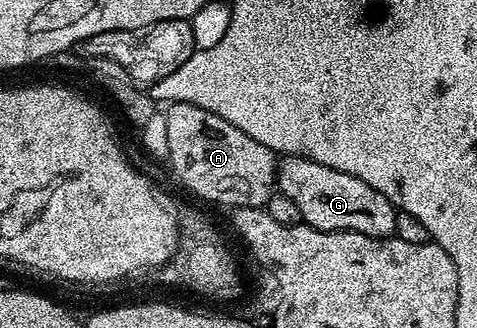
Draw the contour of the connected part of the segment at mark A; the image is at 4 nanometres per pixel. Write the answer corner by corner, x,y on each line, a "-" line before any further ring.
171,103
166,110
166,133
170,140
167,161
188,190
193,190
208,202
235,208
259,206
264,208
277,189
277,155
266,144
258,144
234,124
226,124
222,116
206,112
194,104

